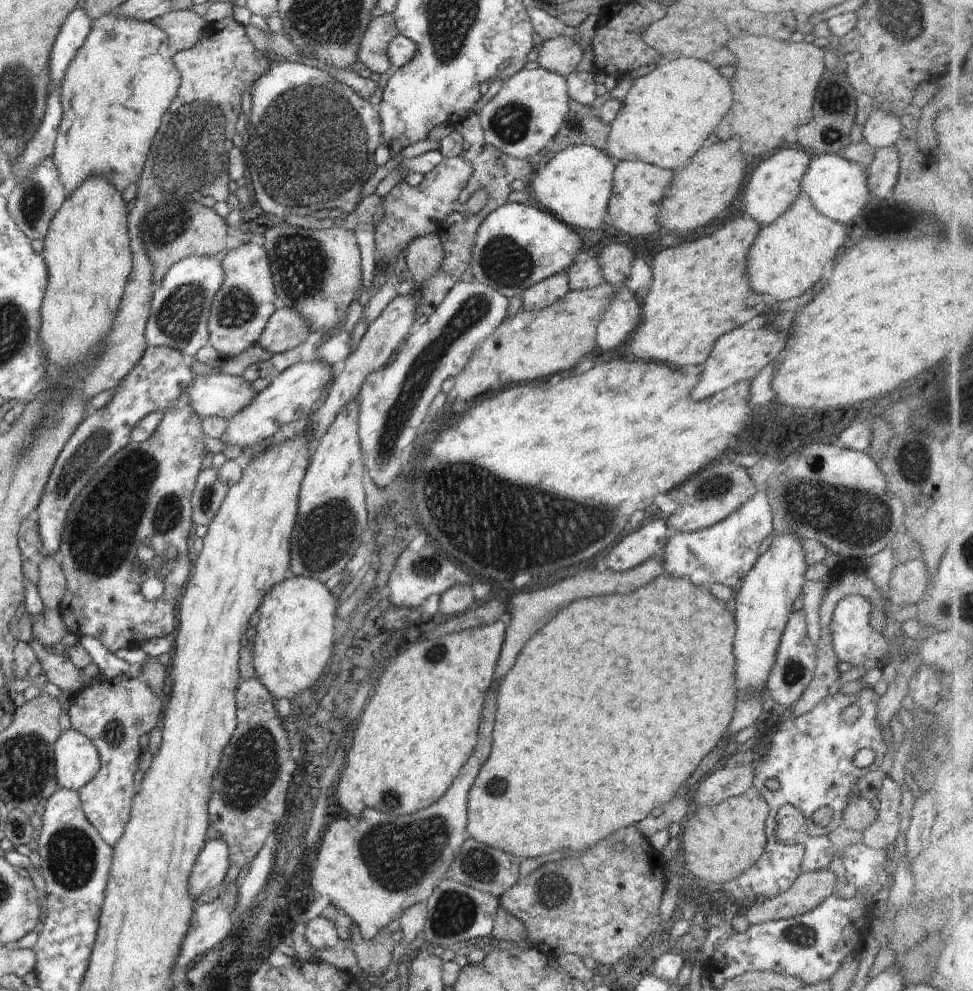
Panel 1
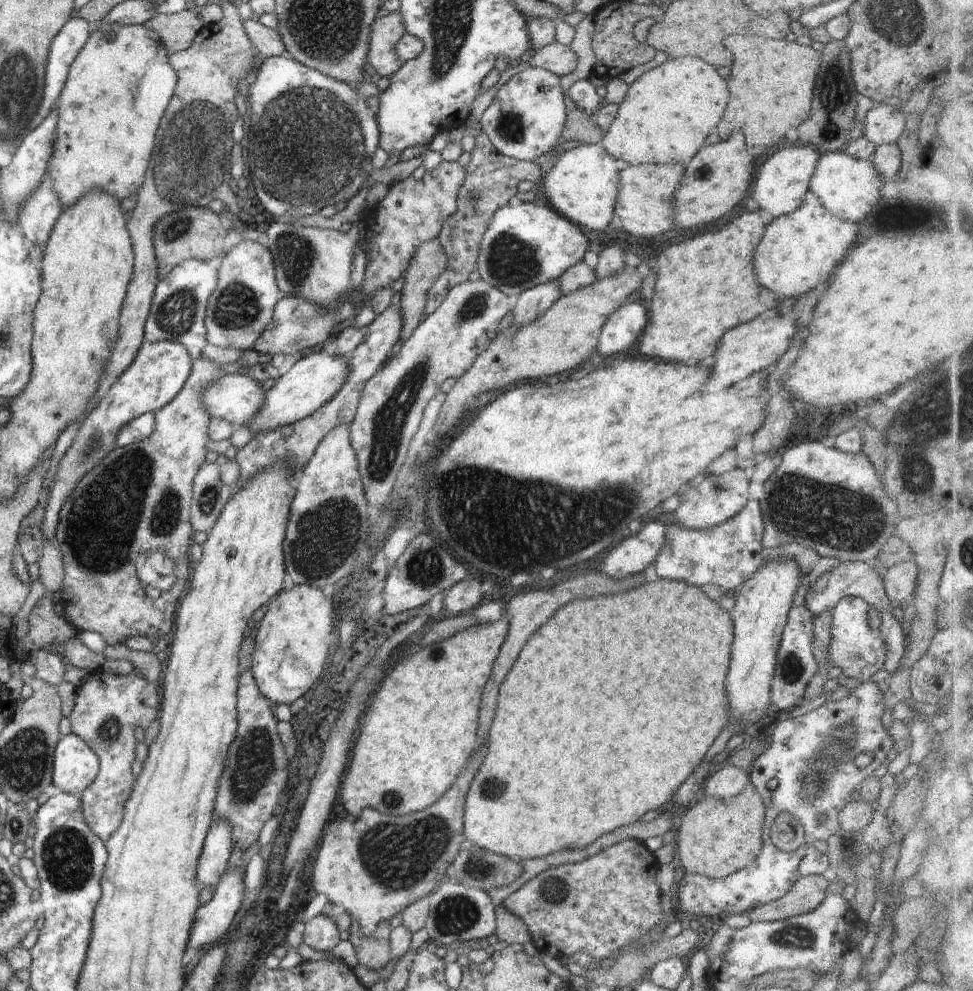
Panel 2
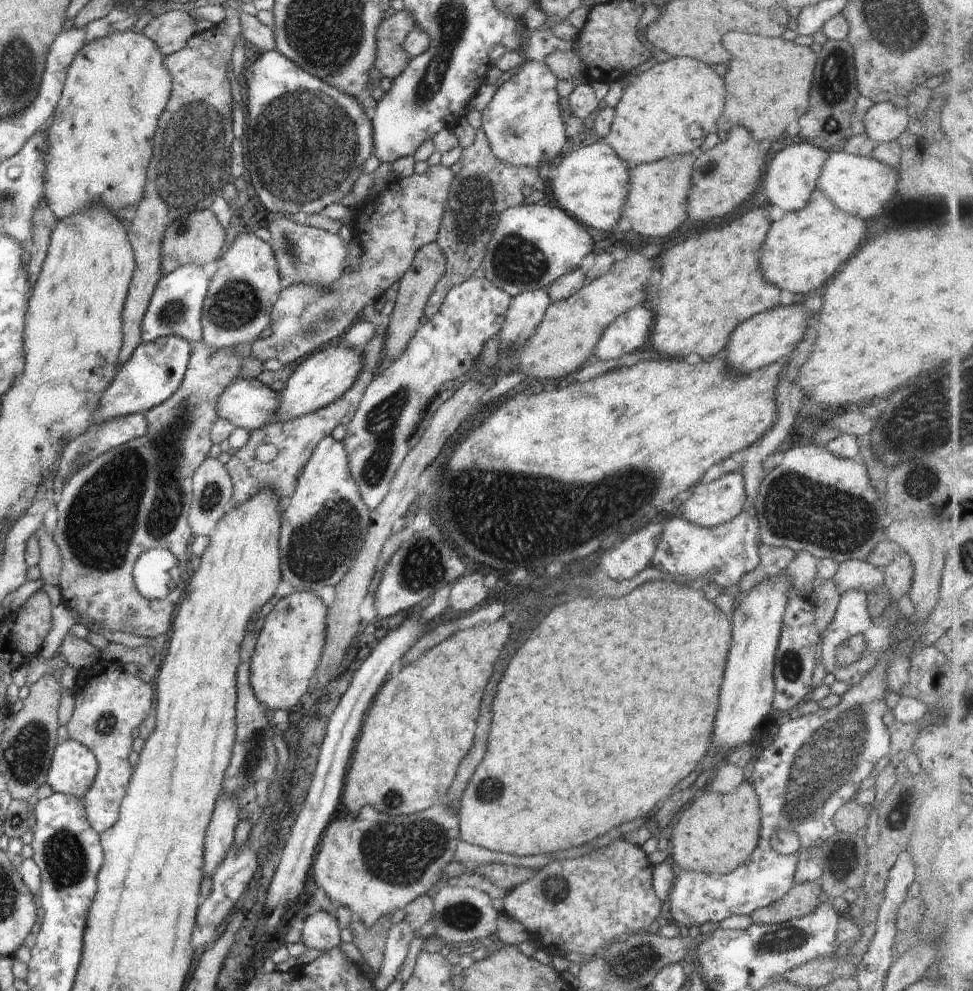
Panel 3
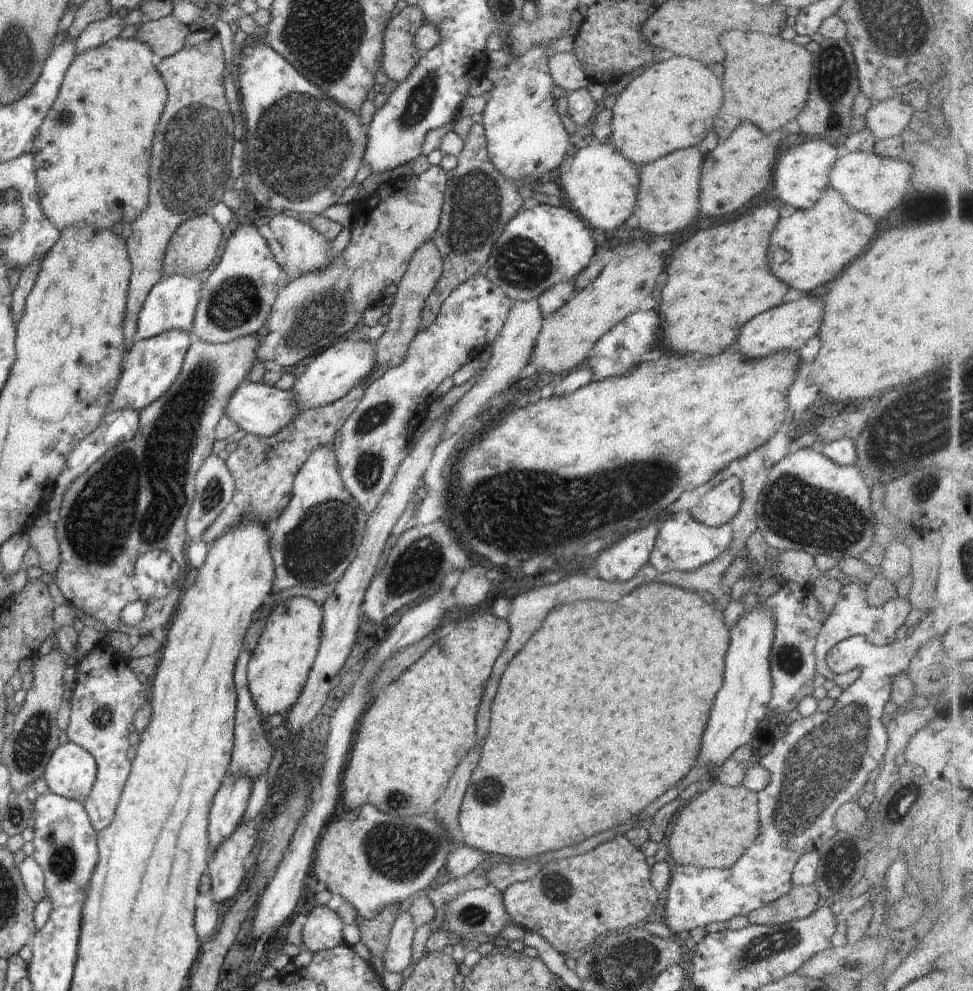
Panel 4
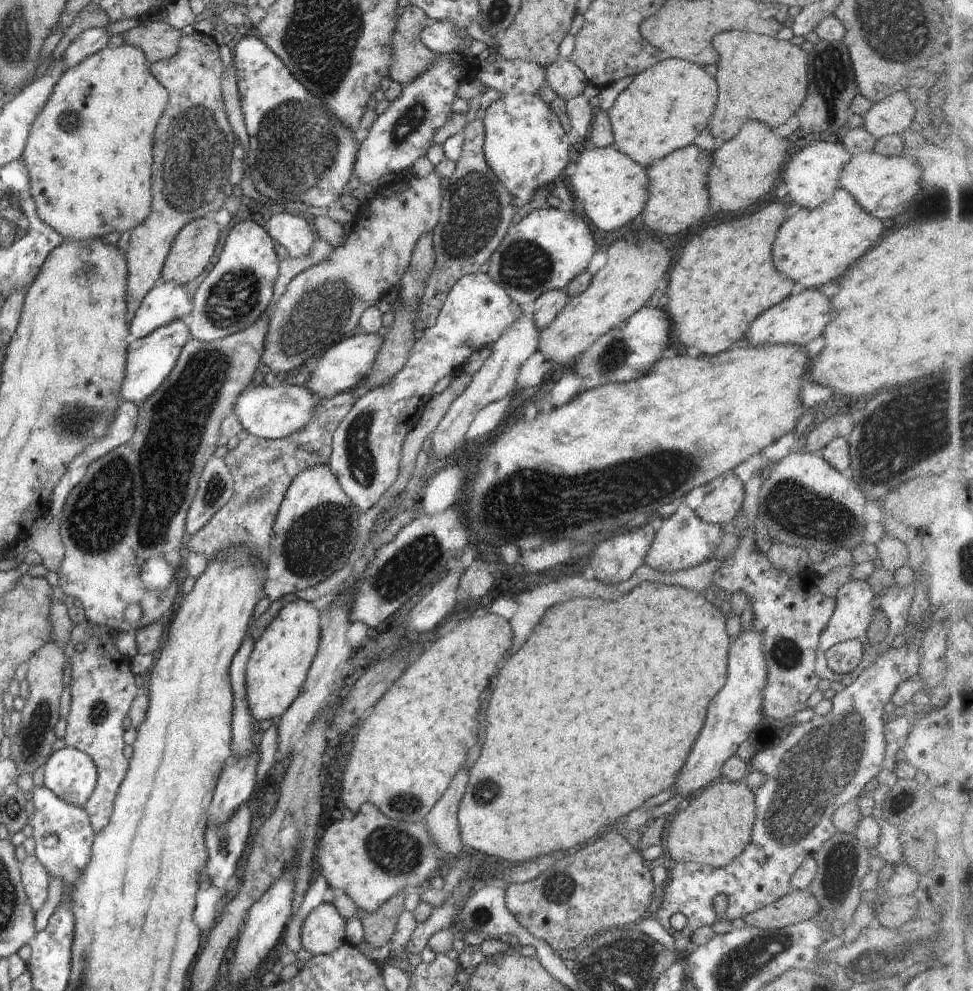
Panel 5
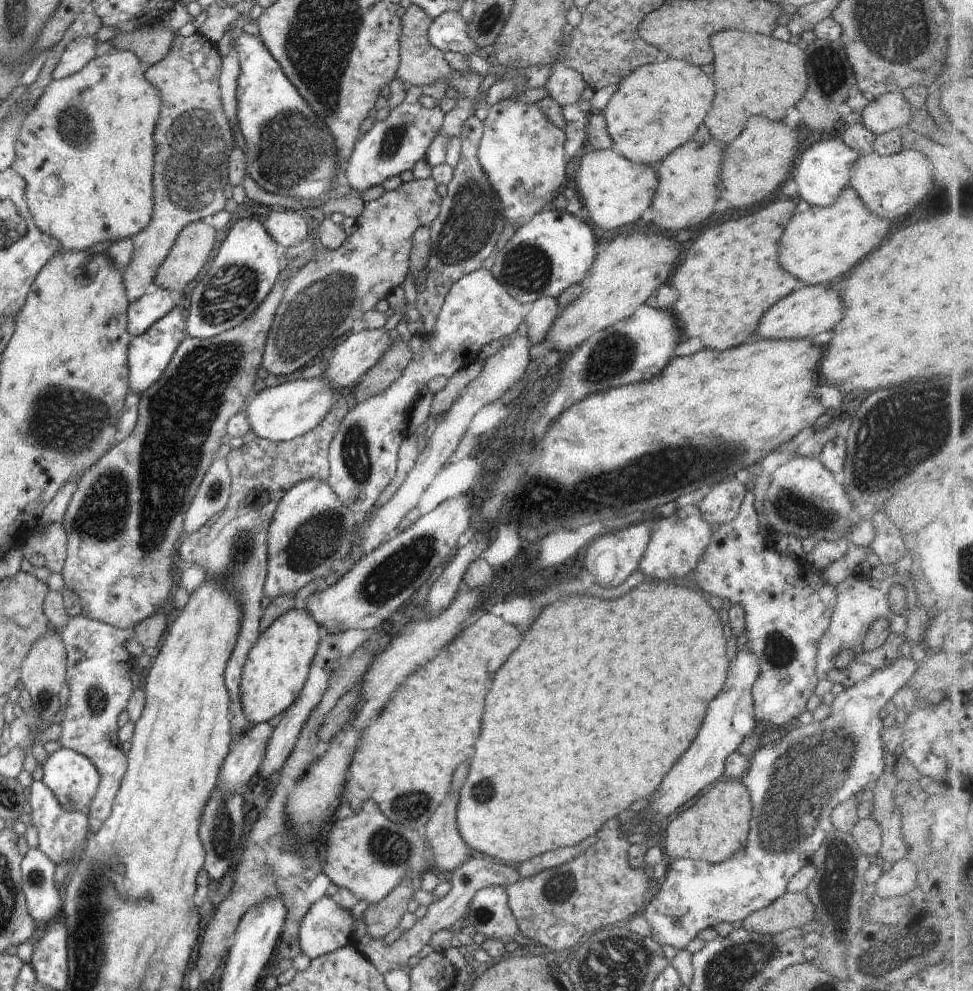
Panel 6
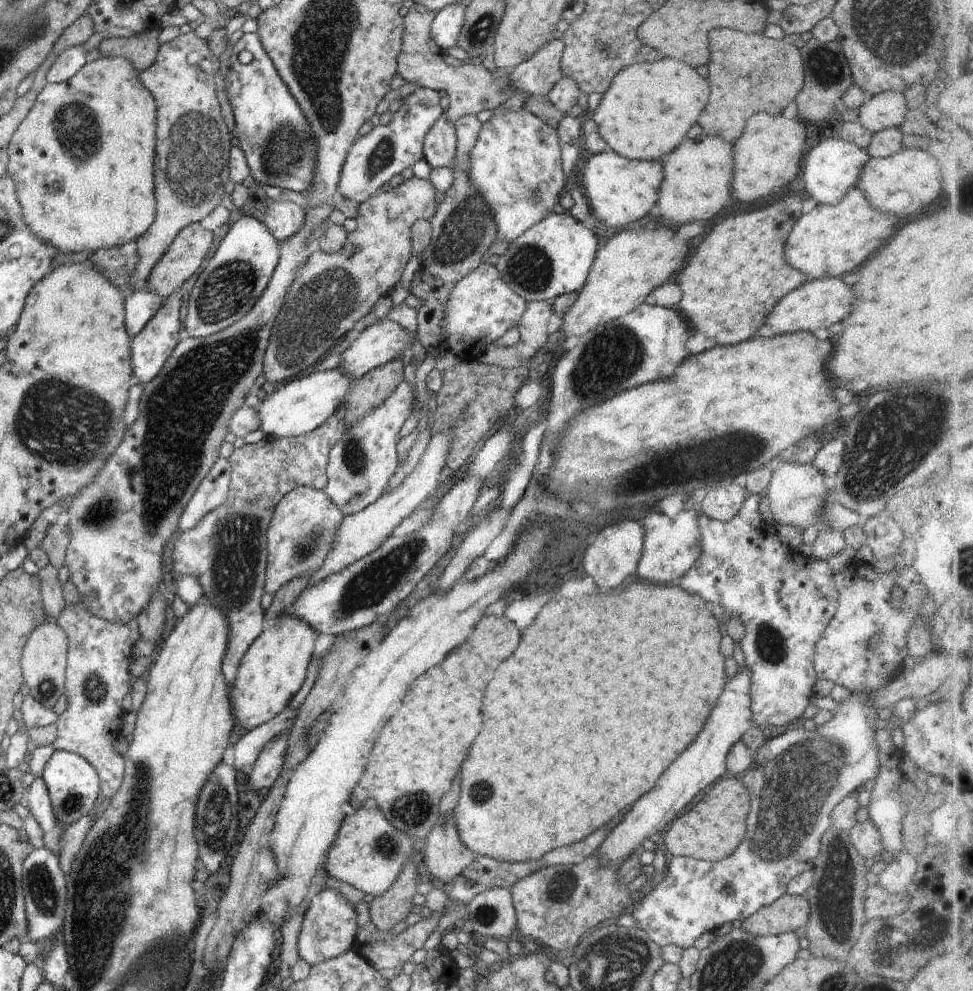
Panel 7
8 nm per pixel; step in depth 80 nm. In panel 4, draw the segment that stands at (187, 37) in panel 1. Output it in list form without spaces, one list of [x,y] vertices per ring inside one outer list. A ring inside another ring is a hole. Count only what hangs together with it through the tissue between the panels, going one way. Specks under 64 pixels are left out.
[[[170,14],[159,20],[146,20],[134,38],[146,43],[155,56],[162,60],[180,52],[189,34],[188,27]]]

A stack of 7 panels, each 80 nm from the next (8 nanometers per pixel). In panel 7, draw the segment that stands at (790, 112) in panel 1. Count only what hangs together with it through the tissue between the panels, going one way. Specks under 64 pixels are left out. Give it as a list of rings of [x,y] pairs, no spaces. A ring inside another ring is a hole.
[[[714,28],[710,34],[710,62],[708,84],[712,86],[706,112],[700,114],[698,124],[710,136],[728,138],[734,144],[742,136],[746,120],[756,112],[778,114],[796,98],[804,86],[803,58],[799,48],[768,40],[762,34],[742,34],[728,28]]]

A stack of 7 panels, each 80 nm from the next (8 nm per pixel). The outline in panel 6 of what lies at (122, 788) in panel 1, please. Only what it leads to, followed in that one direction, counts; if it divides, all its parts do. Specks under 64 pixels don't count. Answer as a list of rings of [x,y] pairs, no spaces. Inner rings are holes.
[[[81,614],[75,617],[68,616],[63,629],[57,633],[67,650],[66,683],[70,688],[70,698],[65,708],[64,718],[59,723],[61,735],[58,741],[65,749],[73,749],[78,754],[86,756],[100,775],[97,793],[86,811],[89,816],[90,830],[95,833],[108,818],[127,769],[127,756],[120,749],[120,741],[118,741],[118,716],[127,708],[134,690],[134,684],[130,679],[135,666],[134,657],[128,653],[124,644],[135,638],[135,627],[119,629]]]

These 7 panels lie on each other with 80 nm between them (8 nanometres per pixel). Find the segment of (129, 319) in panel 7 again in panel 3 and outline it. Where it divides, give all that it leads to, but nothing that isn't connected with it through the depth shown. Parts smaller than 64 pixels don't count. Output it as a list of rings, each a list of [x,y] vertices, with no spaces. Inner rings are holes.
[[[184,265],[163,275],[157,282],[142,319],[141,342],[154,342],[157,338],[176,335],[188,341],[191,350],[196,343],[202,343],[201,310],[209,284],[210,278],[198,265]]]

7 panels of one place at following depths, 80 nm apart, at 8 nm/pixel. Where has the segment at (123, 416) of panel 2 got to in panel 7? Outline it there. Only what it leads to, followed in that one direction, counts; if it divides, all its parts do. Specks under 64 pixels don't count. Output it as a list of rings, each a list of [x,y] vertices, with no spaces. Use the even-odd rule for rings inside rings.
[[[176,290],[169,297],[166,297],[156,314],[153,314],[152,318],[147,322],[147,325],[136,336],[131,337],[133,376],[142,386],[159,374],[164,363],[170,358],[174,347],[184,336],[184,333],[180,331],[180,318],[178,316],[181,299],[179,291]]]

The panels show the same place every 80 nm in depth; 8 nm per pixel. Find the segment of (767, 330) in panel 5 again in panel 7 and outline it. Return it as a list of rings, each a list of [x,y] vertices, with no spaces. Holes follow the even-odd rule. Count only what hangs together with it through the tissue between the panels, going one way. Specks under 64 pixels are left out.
[[[842,277],[812,279],[791,290],[769,314],[766,324],[776,330],[776,334],[805,332],[812,333],[818,328],[830,328],[836,322],[842,322],[854,310],[853,285],[842,282]]]

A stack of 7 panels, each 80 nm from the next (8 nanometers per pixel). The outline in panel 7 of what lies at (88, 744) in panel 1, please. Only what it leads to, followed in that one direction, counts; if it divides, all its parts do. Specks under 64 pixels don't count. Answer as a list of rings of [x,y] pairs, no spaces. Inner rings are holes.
[[[55,750],[47,762],[42,778],[49,790],[55,817],[63,828],[68,828],[80,818],[98,810],[100,802],[100,779],[94,767],[79,754]]]

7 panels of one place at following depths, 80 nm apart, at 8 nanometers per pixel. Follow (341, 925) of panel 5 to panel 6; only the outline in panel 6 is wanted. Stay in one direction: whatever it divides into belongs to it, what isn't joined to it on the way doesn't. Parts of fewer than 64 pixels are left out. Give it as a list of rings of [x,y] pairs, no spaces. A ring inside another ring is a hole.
[[[324,895],[309,906],[299,928],[301,952],[310,960],[333,953],[351,944],[352,934],[355,932],[355,918],[350,909],[340,907],[336,897]]]

